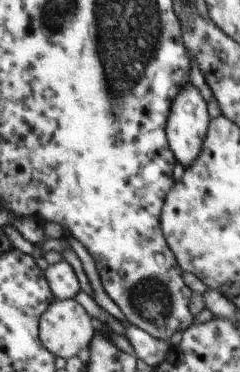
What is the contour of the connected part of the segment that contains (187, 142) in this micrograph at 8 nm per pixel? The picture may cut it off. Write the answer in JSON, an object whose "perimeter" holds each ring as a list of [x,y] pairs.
{"perimeter":[[[184,83],[171,101],[165,127],[169,148],[184,168],[201,152],[210,122],[206,100],[191,83]]]}

